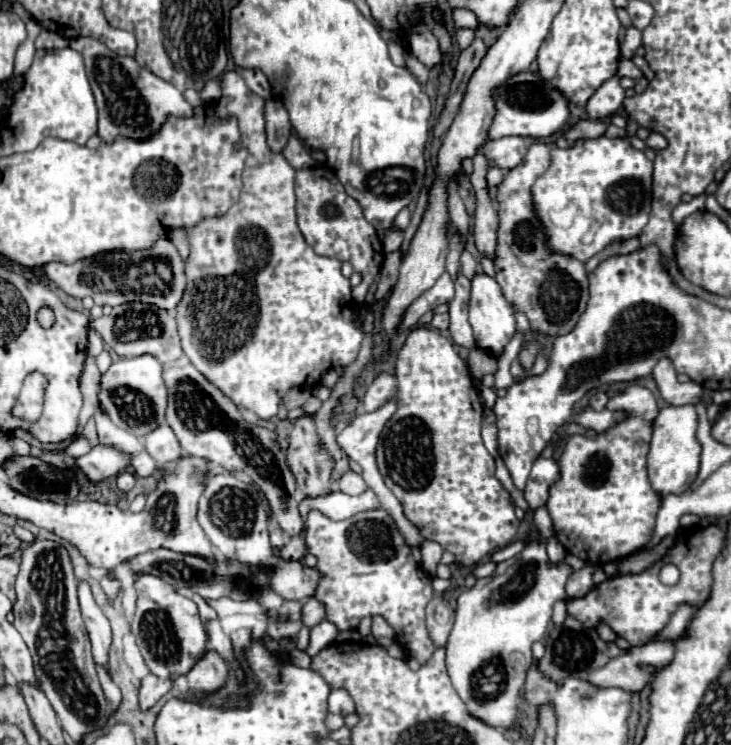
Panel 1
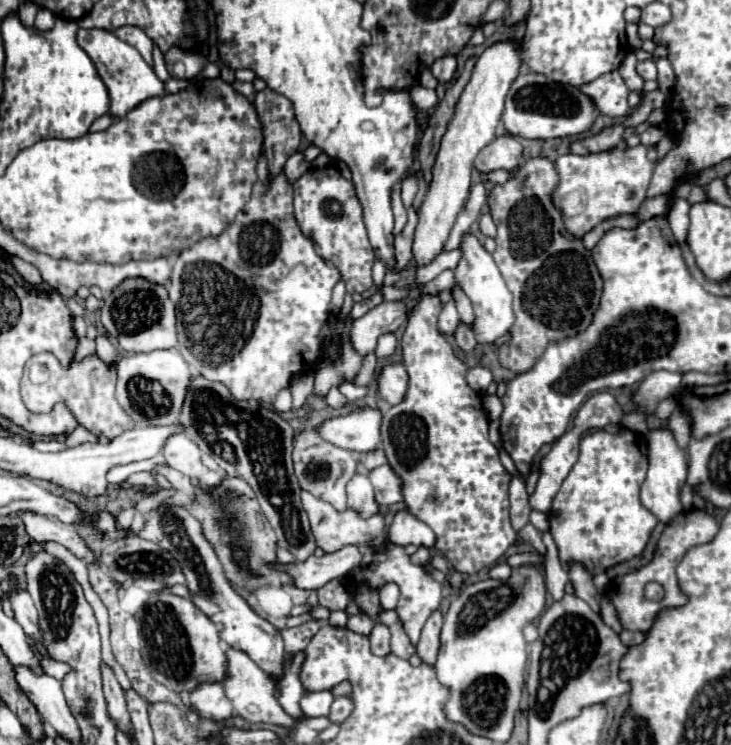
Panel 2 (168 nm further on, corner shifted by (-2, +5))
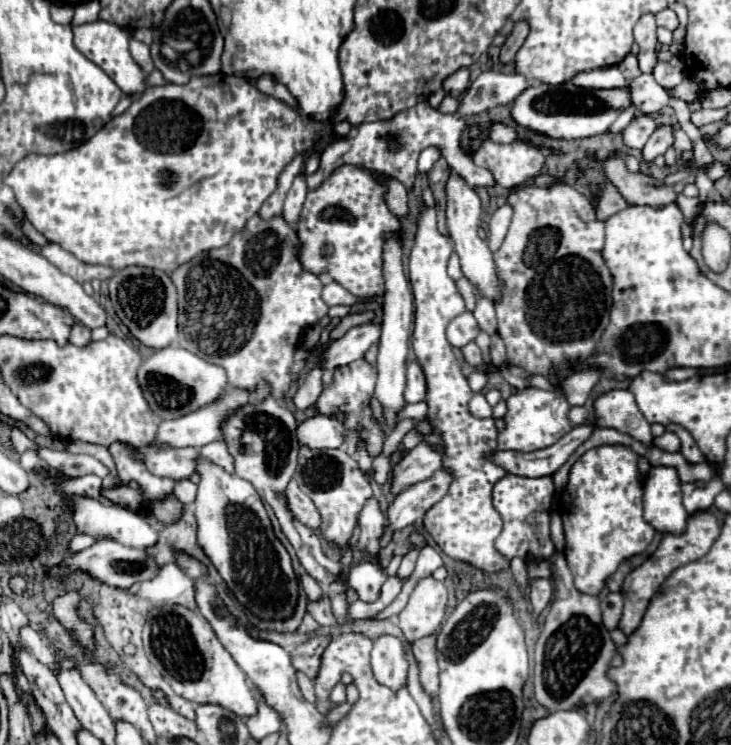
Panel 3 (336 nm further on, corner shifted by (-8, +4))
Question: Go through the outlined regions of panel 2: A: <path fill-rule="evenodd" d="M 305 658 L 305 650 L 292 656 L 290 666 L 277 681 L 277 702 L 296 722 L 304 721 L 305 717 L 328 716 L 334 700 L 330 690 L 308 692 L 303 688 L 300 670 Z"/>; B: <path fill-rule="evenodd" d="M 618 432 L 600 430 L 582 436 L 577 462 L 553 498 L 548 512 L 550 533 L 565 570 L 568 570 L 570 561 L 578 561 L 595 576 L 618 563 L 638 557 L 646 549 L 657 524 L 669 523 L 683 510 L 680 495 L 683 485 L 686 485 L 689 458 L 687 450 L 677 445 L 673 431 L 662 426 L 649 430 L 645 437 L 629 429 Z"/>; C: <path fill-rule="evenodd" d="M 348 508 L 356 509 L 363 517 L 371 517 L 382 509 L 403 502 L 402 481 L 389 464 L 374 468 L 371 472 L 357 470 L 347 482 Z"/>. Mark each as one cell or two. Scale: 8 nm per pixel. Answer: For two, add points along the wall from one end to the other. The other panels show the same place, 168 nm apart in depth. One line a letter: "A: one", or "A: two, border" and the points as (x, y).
A: two, border (306, 691), (299, 702), (299, 708), (306, 716)
B: two, border (645, 437), (647, 469), (644, 481), (640, 486), (640, 502), (660, 522)
C: two, border (367, 473), (366, 475), (373, 489), (374, 501), (381, 509)

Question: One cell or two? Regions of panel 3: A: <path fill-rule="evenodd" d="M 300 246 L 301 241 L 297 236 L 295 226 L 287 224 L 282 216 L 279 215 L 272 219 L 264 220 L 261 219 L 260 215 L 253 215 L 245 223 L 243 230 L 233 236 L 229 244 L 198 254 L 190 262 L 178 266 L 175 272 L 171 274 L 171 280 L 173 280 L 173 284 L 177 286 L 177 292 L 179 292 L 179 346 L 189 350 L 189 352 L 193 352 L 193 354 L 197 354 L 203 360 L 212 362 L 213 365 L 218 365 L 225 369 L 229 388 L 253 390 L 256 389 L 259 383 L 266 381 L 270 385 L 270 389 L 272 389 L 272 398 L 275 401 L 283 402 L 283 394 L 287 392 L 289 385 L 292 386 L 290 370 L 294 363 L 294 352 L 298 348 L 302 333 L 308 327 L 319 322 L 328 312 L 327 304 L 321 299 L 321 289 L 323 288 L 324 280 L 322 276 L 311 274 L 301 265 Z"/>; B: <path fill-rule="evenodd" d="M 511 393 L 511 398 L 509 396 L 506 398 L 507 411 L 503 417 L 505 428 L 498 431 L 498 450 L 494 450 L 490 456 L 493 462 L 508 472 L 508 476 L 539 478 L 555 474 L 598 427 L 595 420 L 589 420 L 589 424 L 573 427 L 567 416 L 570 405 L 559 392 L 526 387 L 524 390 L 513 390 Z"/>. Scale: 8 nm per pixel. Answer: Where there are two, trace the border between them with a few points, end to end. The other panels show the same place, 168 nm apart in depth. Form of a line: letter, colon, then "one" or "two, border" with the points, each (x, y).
A: one
B: two, border (573, 427), (551, 445), (533, 451), (498, 450)

